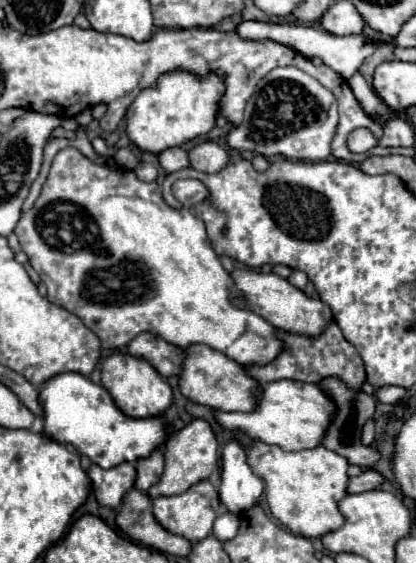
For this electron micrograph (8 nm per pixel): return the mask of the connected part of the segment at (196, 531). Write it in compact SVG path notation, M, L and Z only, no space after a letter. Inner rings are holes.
M200 481L196 485L192 485L186 493L180 495L170 495L170 497L158 497L152 501L152 511L156 521L170 533L180 535L192 543L204 539L206 535L212 533L212 525L214 519L218 517L218 491L214 489L214 485L210 481Z

